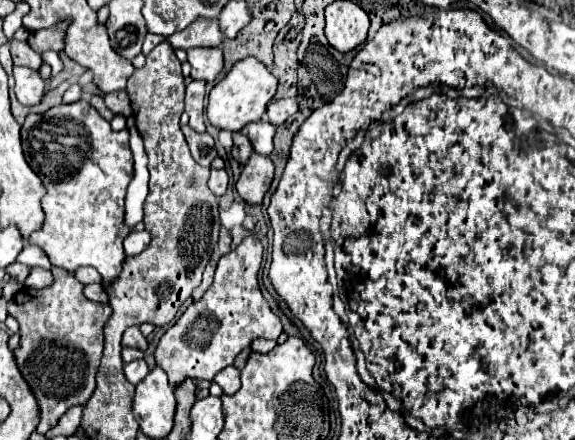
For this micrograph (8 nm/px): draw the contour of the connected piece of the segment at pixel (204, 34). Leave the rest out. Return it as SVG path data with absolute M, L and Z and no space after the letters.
M196 20L190 28L178 32L168 38L174 48L190 50L190 48L218 48L222 44L222 32L218 28L218 20Z

